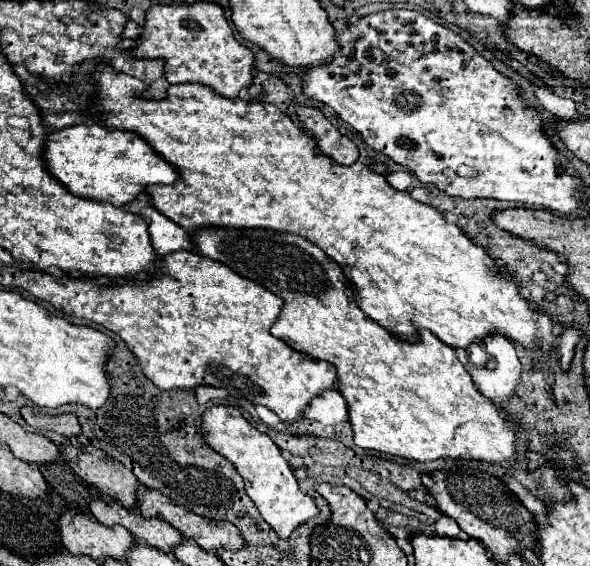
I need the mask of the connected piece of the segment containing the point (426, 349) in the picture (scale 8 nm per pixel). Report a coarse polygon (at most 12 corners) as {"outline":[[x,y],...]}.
{"outline":[[203,228],[283,298],[271,334],[337,366],[359,448],[515,462],[455,350],[391,336],[309,240]]}

